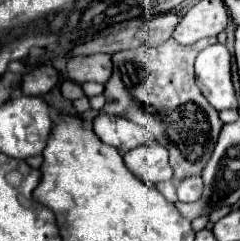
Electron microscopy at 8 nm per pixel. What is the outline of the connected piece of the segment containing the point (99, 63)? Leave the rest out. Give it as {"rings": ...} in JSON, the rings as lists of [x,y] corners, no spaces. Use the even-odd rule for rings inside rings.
{"rings":[[[95,53],[95,55],[77,55],[67,61],[67,75],[75,83],[97,81],[105,83],[111,77],[111,55]]]}

